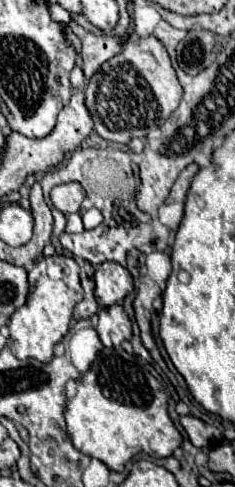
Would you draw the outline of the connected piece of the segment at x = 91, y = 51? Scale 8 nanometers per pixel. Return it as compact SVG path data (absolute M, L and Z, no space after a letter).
M74 20L70 22L76 36L82 40L82 62L84 62L84 74L90 78L108 58L116 56L122 46L118 44L116 36L104 36L104 34L90 34L84 28L80 28Z

